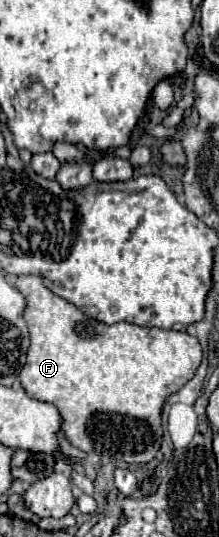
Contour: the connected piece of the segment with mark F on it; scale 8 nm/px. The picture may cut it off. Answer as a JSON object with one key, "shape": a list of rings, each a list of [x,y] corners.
{"shape":[[[20,275],[16,279],[16,289],[26,299],[24,319],[30,331],[26,365],[18,375],[24,391],[32,399],[58,407],[64,421],[62,433],[74,447],[136,465],[152,461],[162,443],[162,405],[168,395],[176,393],[188,379],[192,379],[200,365],[202,349],[198,339],[186,331],[138,327],[126,321],[114,325],[100,323],[86,317],[70,301],[54,295],[38,275]]]}

